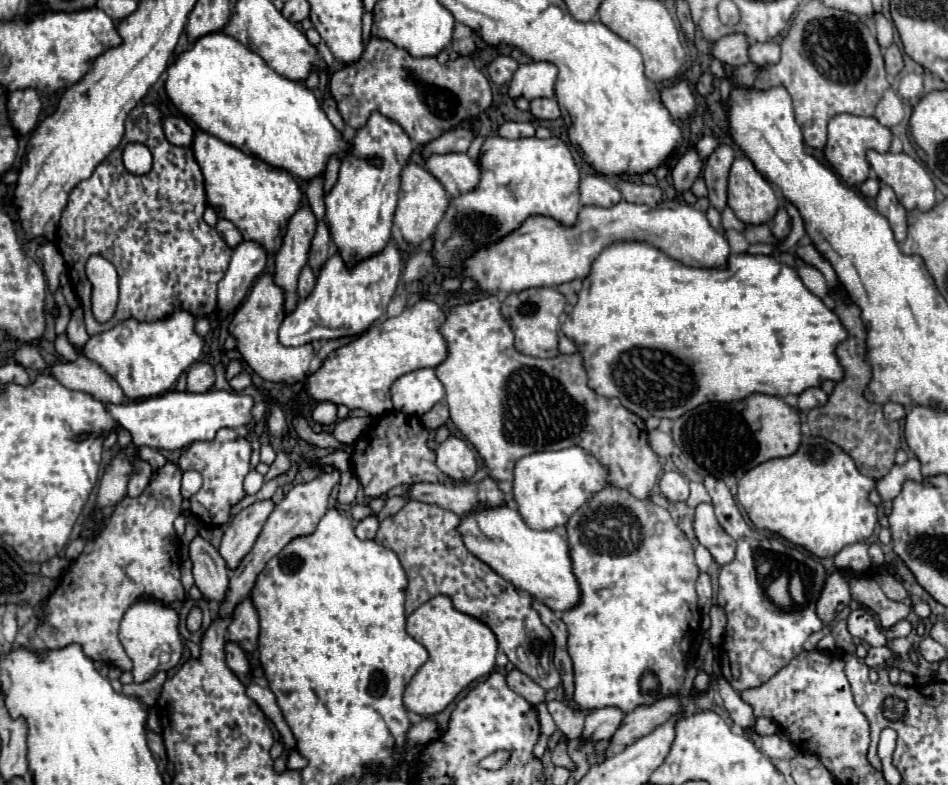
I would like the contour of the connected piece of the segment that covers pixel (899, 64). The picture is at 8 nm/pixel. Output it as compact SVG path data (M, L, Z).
M892 44L892 46L888 46L884 50L884 62L886 62L886 72L892 74L892 76L896 76L904 68L902 54L900 54L900 50L898 50L896 44Z

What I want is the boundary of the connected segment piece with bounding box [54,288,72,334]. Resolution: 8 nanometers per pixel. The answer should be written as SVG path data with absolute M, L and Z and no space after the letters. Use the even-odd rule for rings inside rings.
M58 288L56 292L54 292L54 300L56 300L56 304L58 304L58 318L56 318L56 334L60 334L60 332L64 332L66 330L66 326L68 326L68 320L70 320L70 306L66 304L66 300L64 300L64 294L62 294L62 288Z

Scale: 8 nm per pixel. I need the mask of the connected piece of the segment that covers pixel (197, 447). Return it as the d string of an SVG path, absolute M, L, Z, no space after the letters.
M220 428L216 432L216 438L210 442L194 442L188 450L182 452L178 466L182 470L198 470L204 478L202 488L190 498L192 514L198 516L198 520L206 526L224 524L230 520L230 506L240 502L246 492L242 488L244 476L250 472L250 442L248 438L240 436L232 428Z

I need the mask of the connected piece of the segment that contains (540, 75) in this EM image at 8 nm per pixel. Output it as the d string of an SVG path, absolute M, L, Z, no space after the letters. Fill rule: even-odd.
M528 62L522 64L510 82L510 98L524 96L534 98L554 98L554 84L558 78L558 68L552 62Z

